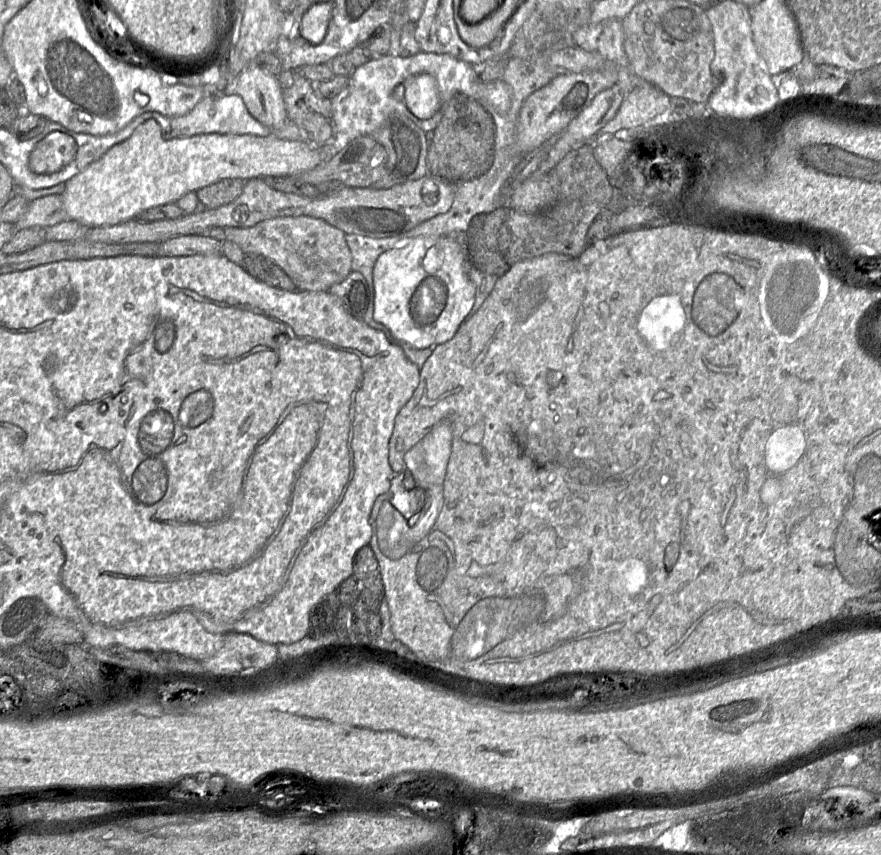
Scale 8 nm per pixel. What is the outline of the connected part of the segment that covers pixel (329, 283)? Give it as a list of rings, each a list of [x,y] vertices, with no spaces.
[[[303,215],[278,217],[248,228],[223,228],[226,240],[237,244],[245,254],[258,255],[276,263],[300,291],[329,291],[334,284],[342,282],[352,271],[352,257],[345,240],[345,233],[322,219]]]

